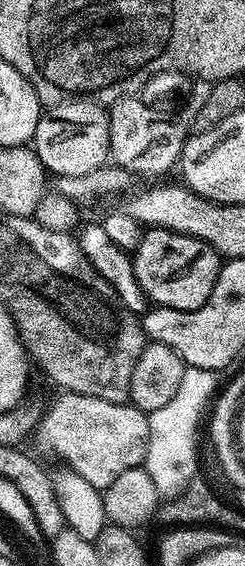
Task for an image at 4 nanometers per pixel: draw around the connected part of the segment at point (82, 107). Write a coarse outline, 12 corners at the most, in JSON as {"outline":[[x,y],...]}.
{"outline":[[94,100],[43,109],[32,139],[51,175],[107,165],[109,113]]}

